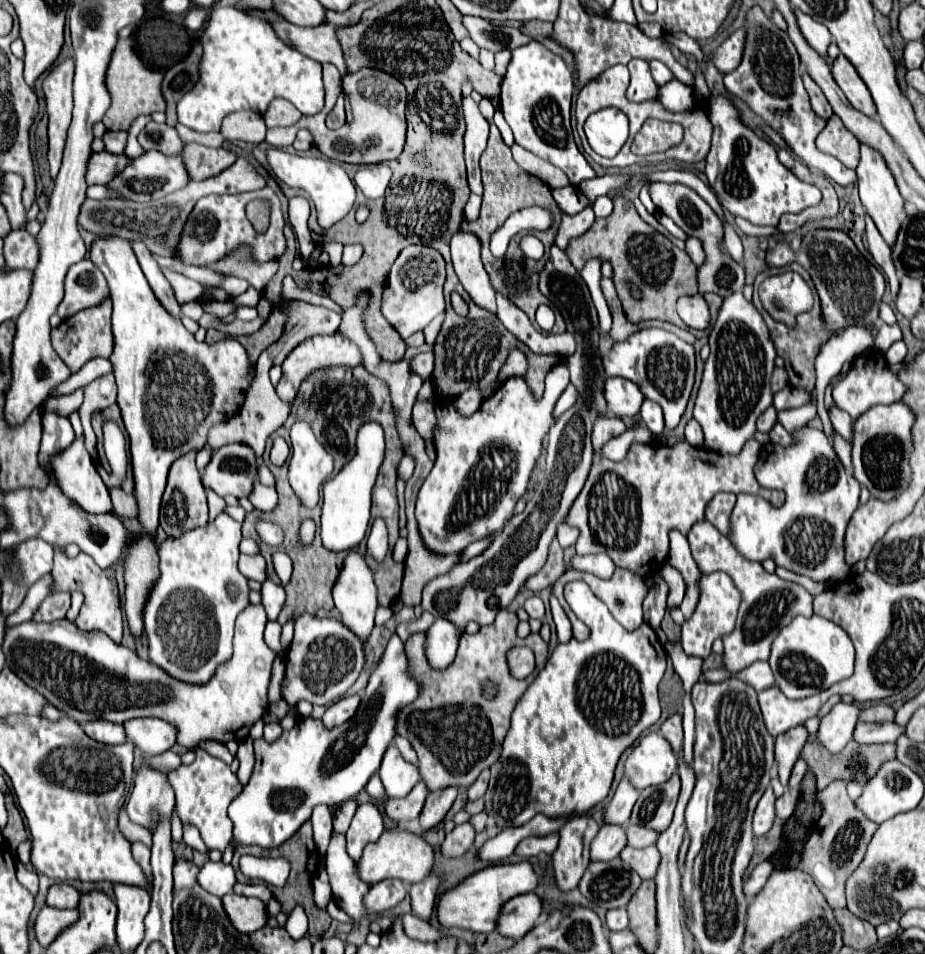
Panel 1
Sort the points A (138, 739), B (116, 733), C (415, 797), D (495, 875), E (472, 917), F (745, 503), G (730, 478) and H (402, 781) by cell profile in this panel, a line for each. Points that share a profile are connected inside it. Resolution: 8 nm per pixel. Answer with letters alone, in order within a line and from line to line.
A
B
C
D E
F
G
H

